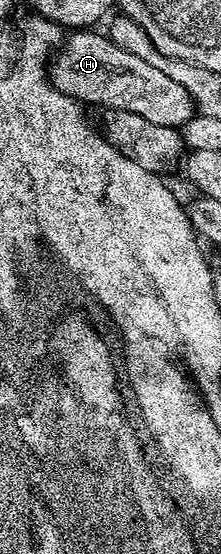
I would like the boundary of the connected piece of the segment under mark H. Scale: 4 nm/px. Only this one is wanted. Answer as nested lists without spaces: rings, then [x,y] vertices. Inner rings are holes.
[[[99,30],[72,31],[54,53],[49,75],[52,85],[57,90],[61,90],[66,96],[72,96],[87,106],[100,104],[103,110],[129,111],[132,114],[141,115],[148,122],[178,130],[197,115],[197,101],[191,97],[189,90],[185,90],[185,86],[181,86],[181,82],[173,82],[170,71],[160,66],[149,66],[145,58],[137,58],[137,54],[129,54],[129,50],[121,50],[121,46],[111,41],[110,35],[103,33],[102,36],[95,31]]]

